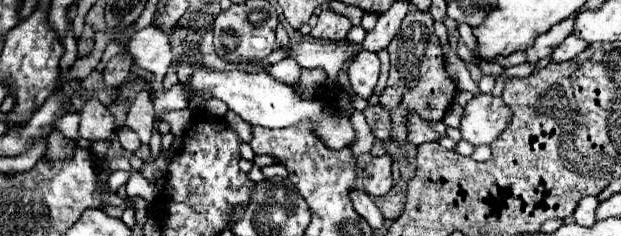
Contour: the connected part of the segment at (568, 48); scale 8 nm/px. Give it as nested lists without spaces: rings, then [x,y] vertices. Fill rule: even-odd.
[[[567,36],[551,54],[551,62],[565,62],[565,60],[571,60],[575,58],[581,50],[587,48],[587,42],[577,38],[577,36]]]

